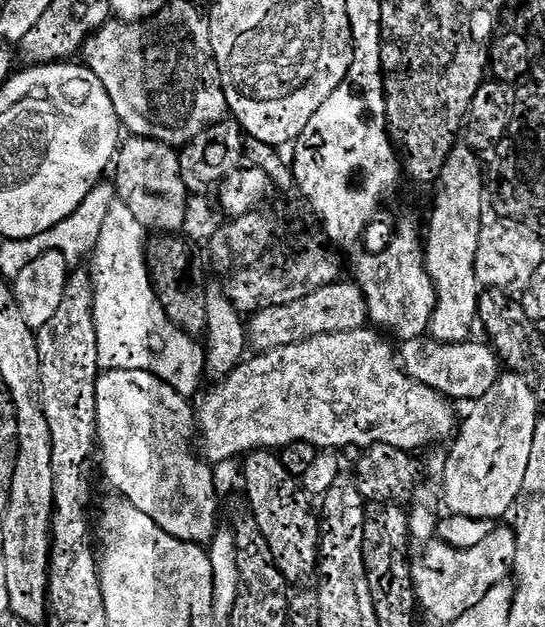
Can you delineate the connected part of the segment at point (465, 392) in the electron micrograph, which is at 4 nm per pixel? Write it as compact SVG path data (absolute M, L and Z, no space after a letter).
M428 337L416 338L411 342L402 343L399 362L405 374L416 382L439 391L452 401L474 402L489 396L496 389L499 370L501 371L500 359L493 348L488 343L475 341L468 341L466 346L458 346L436 342Z

